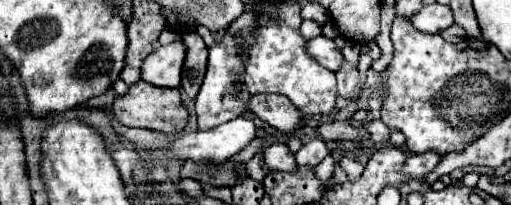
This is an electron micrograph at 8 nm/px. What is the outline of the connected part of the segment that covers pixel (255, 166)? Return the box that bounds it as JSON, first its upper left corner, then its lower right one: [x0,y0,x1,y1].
[246,153,266,184]

